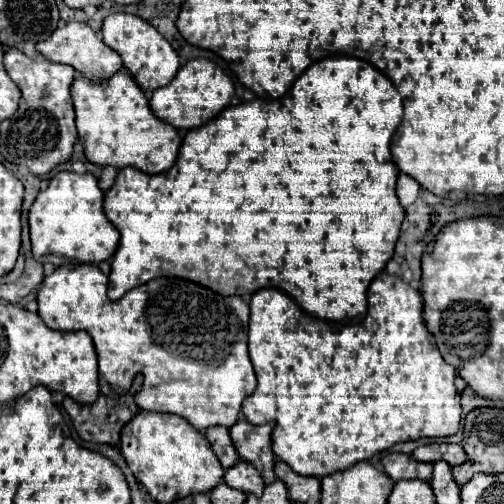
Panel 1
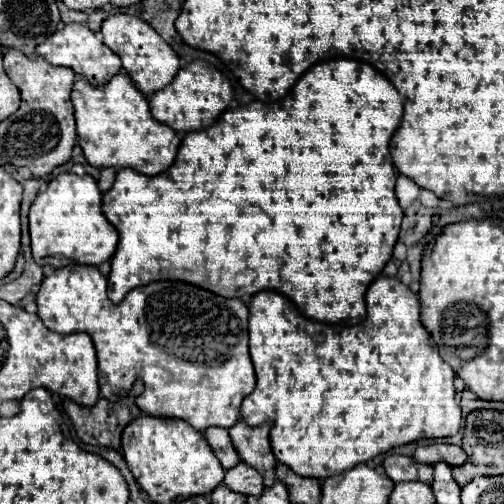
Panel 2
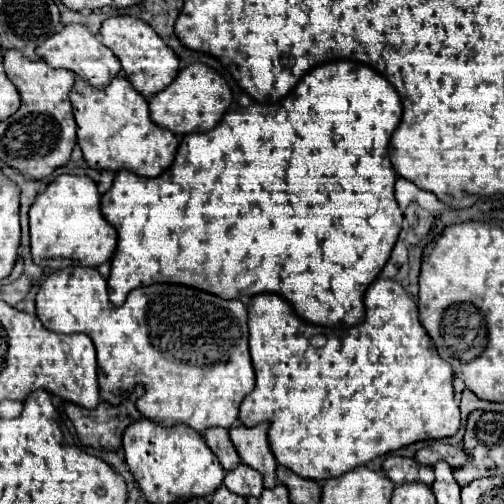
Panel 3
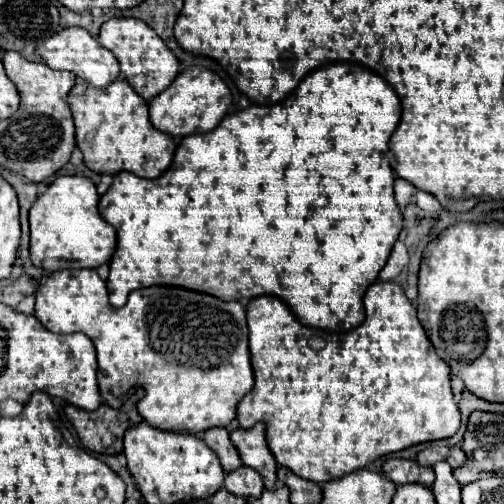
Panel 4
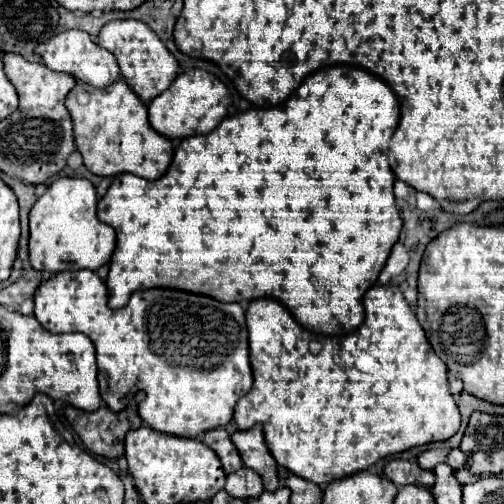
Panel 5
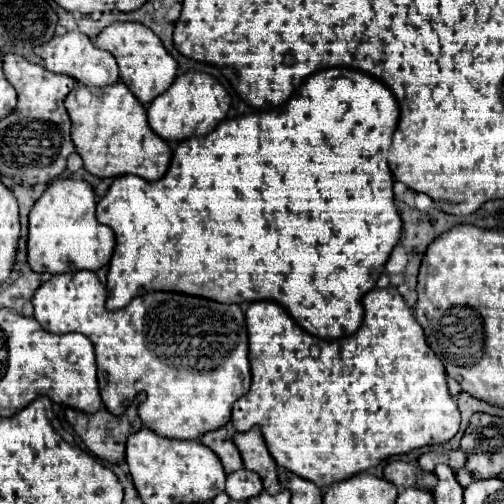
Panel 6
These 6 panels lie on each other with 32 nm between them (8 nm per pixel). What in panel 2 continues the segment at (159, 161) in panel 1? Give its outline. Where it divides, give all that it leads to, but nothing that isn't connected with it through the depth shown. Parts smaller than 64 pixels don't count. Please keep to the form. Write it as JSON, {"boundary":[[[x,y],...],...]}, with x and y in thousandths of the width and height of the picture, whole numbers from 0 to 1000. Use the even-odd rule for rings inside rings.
{"boundary":[[[230,147],[206,171],[183,171],[175,159],[151,159],[139,194],[143,194],[151,250],[155,250],[155,286],[163,290],[167,313],[175,317],[179,329],[226,333],[226,337],[262,333],[286,349],[313,349],[341,329],[353,290],[357,290],[357,274],[341,254],[302,234],[294,198],[286,194],[282,183],[274,183],[274,175],[266,175],[262,159],[250,147]]]}

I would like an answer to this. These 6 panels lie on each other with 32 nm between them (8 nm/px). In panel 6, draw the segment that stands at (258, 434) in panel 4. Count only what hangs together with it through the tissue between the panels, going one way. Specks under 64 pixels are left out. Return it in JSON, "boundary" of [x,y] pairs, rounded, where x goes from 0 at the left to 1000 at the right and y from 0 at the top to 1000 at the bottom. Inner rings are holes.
{"boundary":[[[500,849],[484,861],[464,861],[464,881],[472,885],[480,913],[484,913],[484,929],[512,937],[512,944],[524,956],[524,976],[532,980],[552,980],[556,976],[556,956],[552,956],[552,940],[548,940],[548,917],[536,905],[528,877],[516,861],[516,849]]]}

